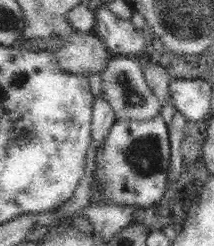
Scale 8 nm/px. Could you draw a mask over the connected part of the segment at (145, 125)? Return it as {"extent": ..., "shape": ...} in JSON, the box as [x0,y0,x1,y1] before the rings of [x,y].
{"extent":[91,115,170,210],"shape":[[[162,115],[152,120],[114,120],[110,132],[104,140],[104,148],[95,150],[94,187],[91,191],[92,203],[118,203],[134,205],[136,210],[159,202],[170,172],[170,143],[168,127]]]}

